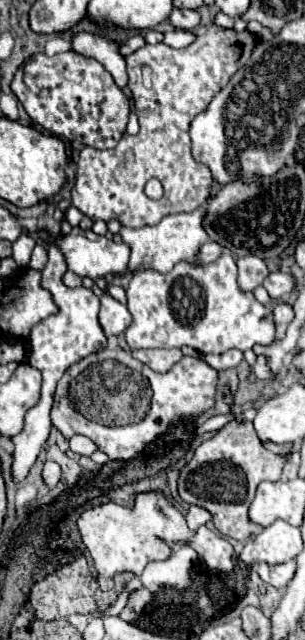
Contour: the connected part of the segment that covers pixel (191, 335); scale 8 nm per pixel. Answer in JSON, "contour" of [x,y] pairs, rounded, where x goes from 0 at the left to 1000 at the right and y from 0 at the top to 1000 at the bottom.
{"contour":[[[731,394],[685,416],[587,409],[534,431],[508,422],[443,425],[416,450],[416,481],[436,494],[430,509],[410,516],[423,544],[626,541],[666,553],[731,553],[757,544],[797,550],[902,528],[889,484],[849,475],[830,456],[784,453],[770,403],[751,394]]]}

